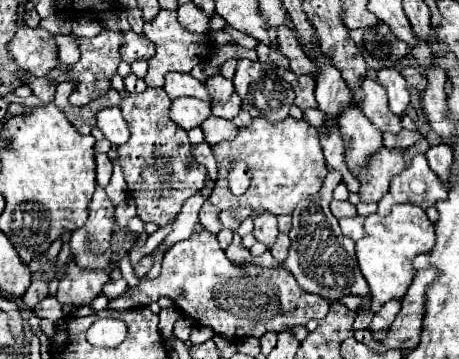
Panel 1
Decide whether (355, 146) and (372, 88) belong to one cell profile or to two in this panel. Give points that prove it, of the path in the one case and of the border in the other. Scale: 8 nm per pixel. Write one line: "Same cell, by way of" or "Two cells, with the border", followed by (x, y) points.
Two cells, with the border (359, 106), (364, 115), (369, 119), (369, 122), (372, 122), (383, 132)

